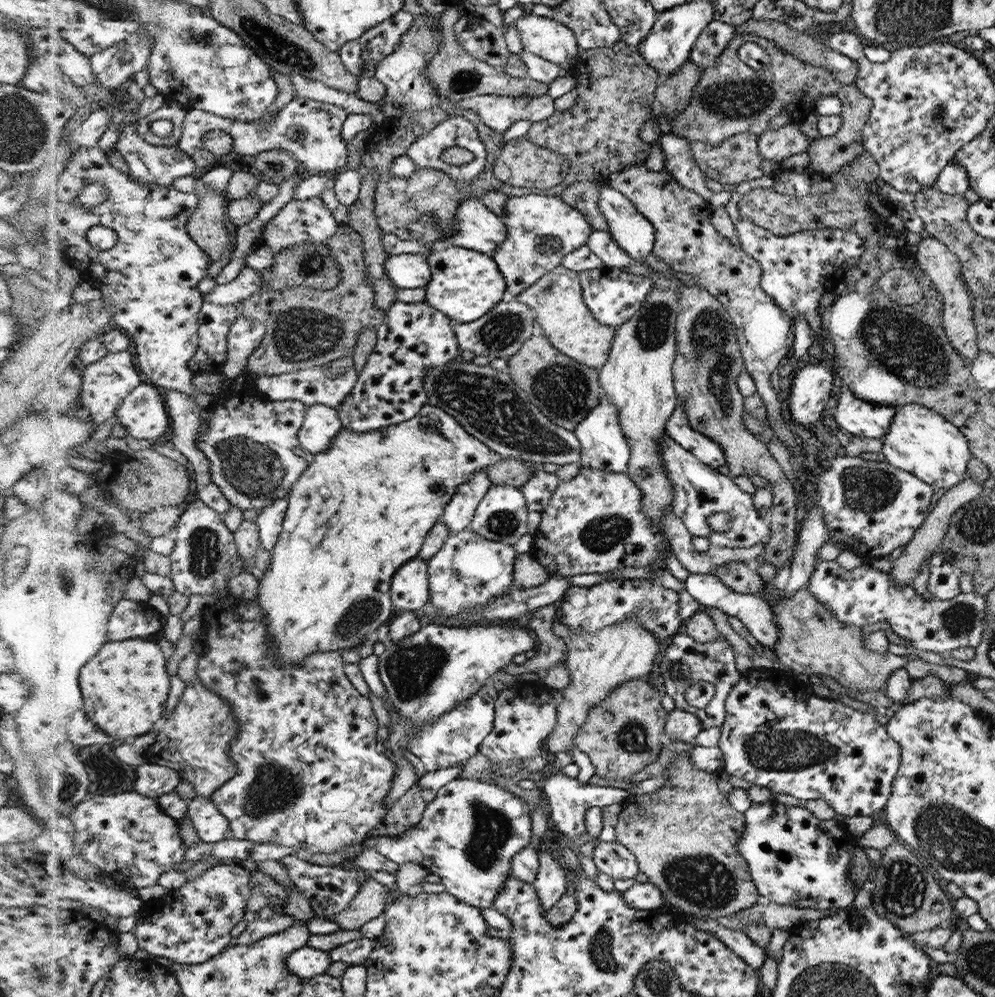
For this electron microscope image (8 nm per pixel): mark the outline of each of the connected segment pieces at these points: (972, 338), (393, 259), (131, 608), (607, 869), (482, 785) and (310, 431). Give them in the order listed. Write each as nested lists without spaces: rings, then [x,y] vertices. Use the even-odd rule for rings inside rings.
[[[926,236],[917,245],[918,250],[914,254],[917,266],[928,277],[928,280],[942,294],[943,326],[946,328],[947,337],[952,347],[964,356],[964,359],[975,360],[979,355],[978,331],[974,319],[974,307],[971,305],[971,294],[960,276],[959,258],[943,242],[932,236]]]
[[[418,254],[389,255],[383,264],[387,267],[389,280],[403,288],[425,288],[430,284],[431,265],[427,257]]]
[[[125,598],[115,607],[108,626],[108,640],[156,639],[162,633],[165,623],[166,615],[151,601],[136,602]]]
[[[600,841],[593,848],[593,859],[598,871],[614,880],[634,880],[639,873],[639,864],[635,855],[615,841]]]
[[[456,778],[437,790],[436,798],[430,801],[422,813],[420,822],[392,838],[380,836],[366,839],[363,847],[374,848],[388,860],[400,865],[414,862],[428,870],[431,879],[438,879],[446,887],[446,893],[454,895],[471,906],[480,909],[495,905],[496,896],[511,873],[511,864],[520,850],[530,845],[532,836],[531,811],[528,803],[510,791],[484,780]]]
[[[315,404],[308,407],[307,418],[299,431],[299,441],[306,450],[317,456],[330,446],[341,429],[342,422],[334,408]]]

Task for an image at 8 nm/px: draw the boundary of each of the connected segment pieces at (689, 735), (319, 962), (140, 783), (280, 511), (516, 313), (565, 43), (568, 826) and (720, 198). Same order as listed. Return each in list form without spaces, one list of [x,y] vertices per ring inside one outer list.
[[[675,708],[667,714],[666,733],[676,745],[694,743],[702,729],[700,719],[692,712]]]
[[[306,945],[291,954],[288,959],[288,969],[292,975],[300,979],[312,978],[325,974],[331,963],[328,951]]]
[[[150,759],[137,767],[137,783],[134,790],[150,798],[159,799],[163,794],[174,792],[184,779],[175,768]]]
[[[288,498],[281,499],[254,514],[256,522],[261,528],[261,539],[264,548],[272,551],[276,548],[285,527],[289,506],[290,500]]]
[[[507,298],[504,302],[499,302],[494,309],[478,320],[464,323],[455,322],[453,329],[458,347],[462,351],[469,350],[477,356],[489,357],[490,360],[502,358],[507,362],[519,352],[527,338],[538,332],[535,311],[516,298]]]
[[[527,13],[509,27],[518,30],[523,48],[528,52],[560,65],[568,75],[581,69],[577,65],[580,53],[578,39],[570,27]]]
[[[561,770],[554,771],[554,774],[544,782],[538,784],[540,790],[546,793],[548,806],[550,806],[550,819],[558,832],[561,832],[570,840],[578,839],[586,833],[586,814],[592,806],[608,806],[611,804],[623,805],[630,798],[628,791],[612,787],[582,784],[572,777],[562,776]]]
[[[665,131],[659,138],[661,148],[666,155],[665,170],[668,171],[682,186],[704,196],[714,206],[721,206],[730,200],[731,192],[714,193],[705,185],[705,174],[690,156],[691,142],[684,137]]]

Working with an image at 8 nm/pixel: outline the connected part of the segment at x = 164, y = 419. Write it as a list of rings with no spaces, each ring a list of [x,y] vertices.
[[[145,383],[125,399],[117,417],[128,436],[142,440],[159,440],[173,428],[163,390]]]

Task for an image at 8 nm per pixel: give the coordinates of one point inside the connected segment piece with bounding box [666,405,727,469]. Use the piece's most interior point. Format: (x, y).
(709, 452)

